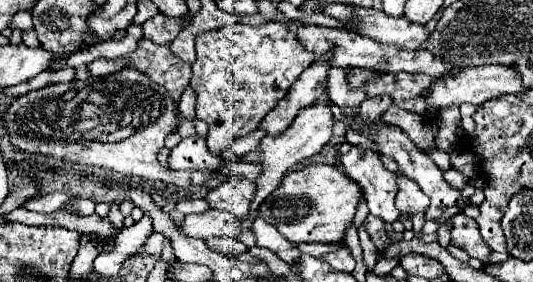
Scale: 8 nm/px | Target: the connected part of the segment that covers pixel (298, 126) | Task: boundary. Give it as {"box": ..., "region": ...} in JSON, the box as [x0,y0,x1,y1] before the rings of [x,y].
{"box":[239,103,333,247],"region":[[[313,103],[313,105],[305,107],[303,111],[299,111],[299,115],[295,117],[295,121],[289,125],[289,129],[287,129],[283,135],[279,135],[279,137],[271,137],[271,135],[263,137],[263,139],[261,139],[261,149],[249,151],[249,153],[245,153],[245,155],[241,157],[241,161],[257,163],[257,165],[263,167],[261,173],[259,173],[259,177],[257,177],[257,181],[255,181],[257,191],[255,191],[255,197],[253,197],[253,201],[251,201],[249,215],[241,219],[241,237],[239,237],[239,239],[241,239],[245,245],[253,247],[253,245],[257,243],[257,239],[255,239],[255,235],[253,235],[253,231],[251,231],[251,219],[255,217],[257,207],[263,203],[263,199],[265,199],[269,193],[275,191],[275,187],[281,183],[281,179],[285,177],[285,173],[289,171],[289,167],[301,163],[303,159],[307,159],[307,157],[311,157],[311,155],[315,155],[315,153],[319,153],[319,149],[329,143],[331,135],[333,135],[333,115],[331,115],[329,105],[327,105],[327,103]]]}

